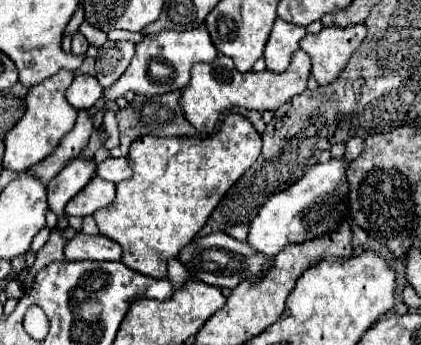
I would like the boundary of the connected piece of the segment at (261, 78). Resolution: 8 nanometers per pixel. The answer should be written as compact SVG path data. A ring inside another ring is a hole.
M301 49L293 53L287 71L279 75L267 69L261 73L253 73L253 71L241 73L233 67L233 61L229 57L219 55L213 63L201 63L193 67L191 81L181 95L181 107L187 121L199 133L211 133L215 129L219 115L231 107L243 107L253 111L277 111L281 105L285 105L285 101L289 101L295 95L301 95L307 89L309 75L311 75L311 61L309 55Z

